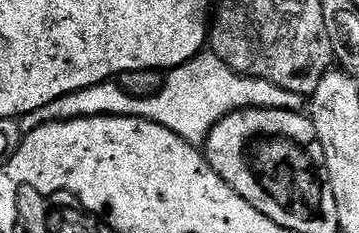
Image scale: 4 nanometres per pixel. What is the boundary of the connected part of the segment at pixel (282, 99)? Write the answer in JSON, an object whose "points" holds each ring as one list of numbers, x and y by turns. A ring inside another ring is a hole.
{"points":[[203,50,193,56,187,64,169,69,161,90,154,96,139,98,129,96,117,83,107,82,88,86,79,92,73,92,64,98,56,98,48,106,31,112,28,117,30,128,39,128,61,120,79,120,89,116,139,116,142,120,151,120,176,133,180,139,195,146,205,145,211,130,230,112,239,112,241,108,267,108,268,110,288,110,305,113,308,108,307,97,292,94,267,80,255,76,241,76,229,68,216,54]]}

